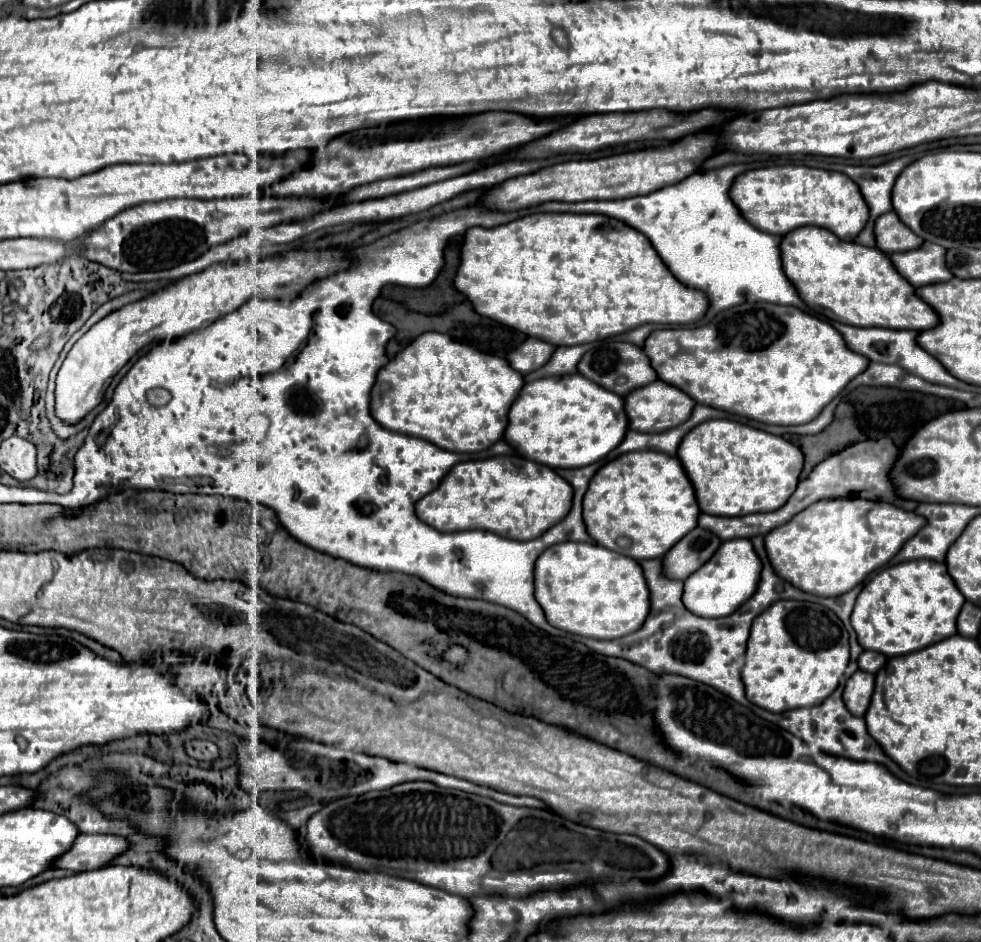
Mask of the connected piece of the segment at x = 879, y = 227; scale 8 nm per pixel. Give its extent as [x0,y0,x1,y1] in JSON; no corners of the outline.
[874,212,922,254]

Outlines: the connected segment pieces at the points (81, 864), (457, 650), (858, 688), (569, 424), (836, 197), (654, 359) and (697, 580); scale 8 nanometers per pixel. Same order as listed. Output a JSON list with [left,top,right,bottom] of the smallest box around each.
[[52,834,126,872],[444,646,466,664],[844,670,874,716],[504,374,628,468],[730,166,868,240],[642,302,870,426],[682,538,760,618]]

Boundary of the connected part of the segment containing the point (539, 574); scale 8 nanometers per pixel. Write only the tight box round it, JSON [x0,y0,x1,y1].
[534,542,650,640]

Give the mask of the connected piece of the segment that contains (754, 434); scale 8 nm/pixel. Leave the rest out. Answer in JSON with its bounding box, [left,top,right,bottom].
[676,420,804,516]

